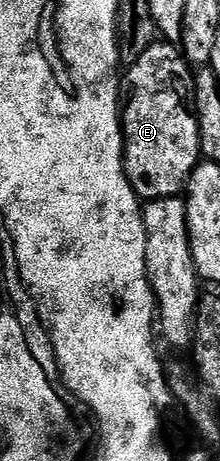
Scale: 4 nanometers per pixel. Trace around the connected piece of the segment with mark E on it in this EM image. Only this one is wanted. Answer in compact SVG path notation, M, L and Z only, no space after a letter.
M156 42L126 69L121 80L121 123L123 125L123 165L125 174L140 201L178 196L186 189L191 171L200 163L199 131L195 117L195 77L192 65L183 59L174 44Z

